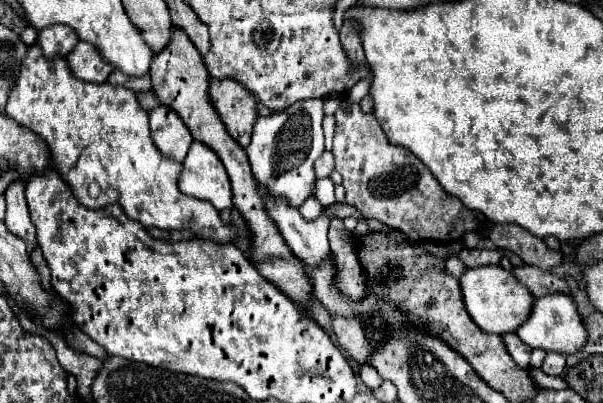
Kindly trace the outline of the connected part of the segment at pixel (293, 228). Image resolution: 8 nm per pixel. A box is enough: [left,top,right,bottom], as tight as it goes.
[266,198,395,268]

